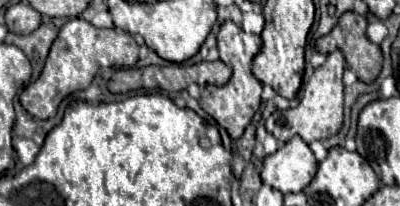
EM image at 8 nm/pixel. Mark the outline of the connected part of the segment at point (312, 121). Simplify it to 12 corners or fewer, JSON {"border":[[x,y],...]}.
{"border":[[341,50],[315,68],[299,106],[275,110],[267,132],[283,144],[335,136],[343,124]]}

